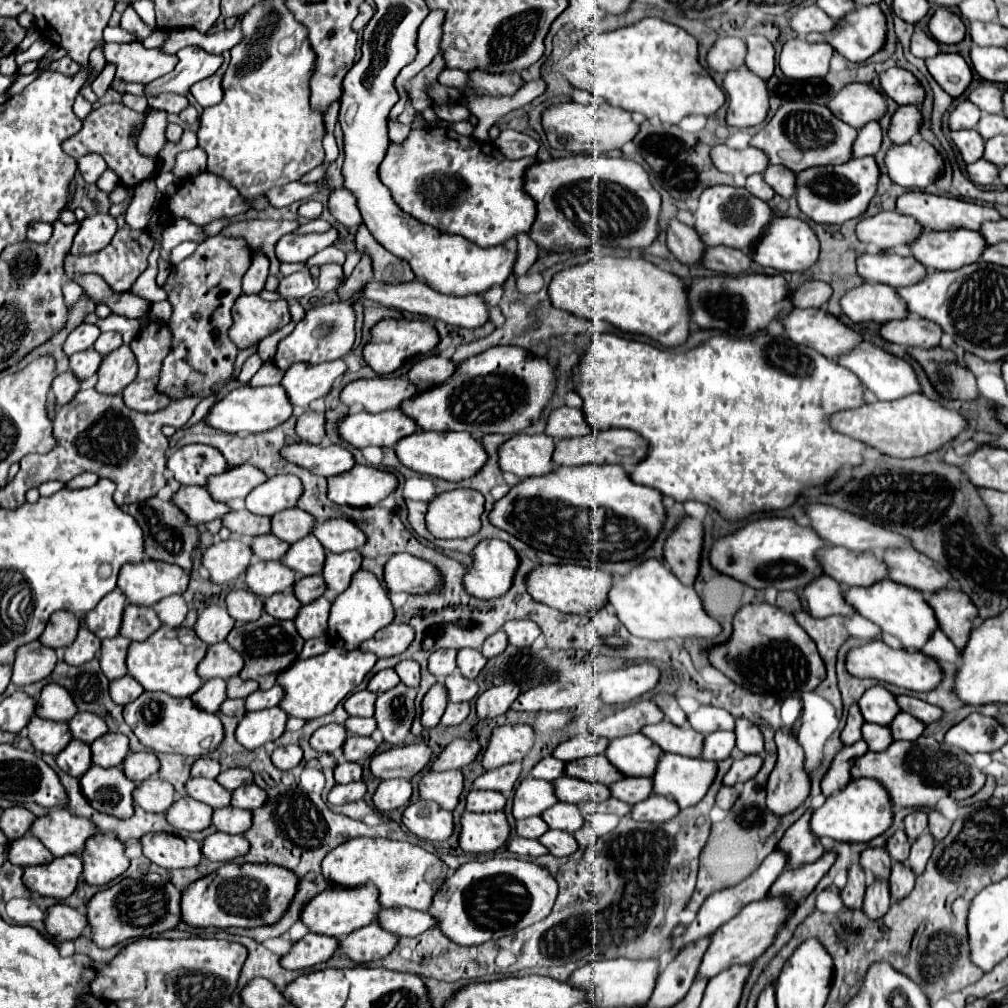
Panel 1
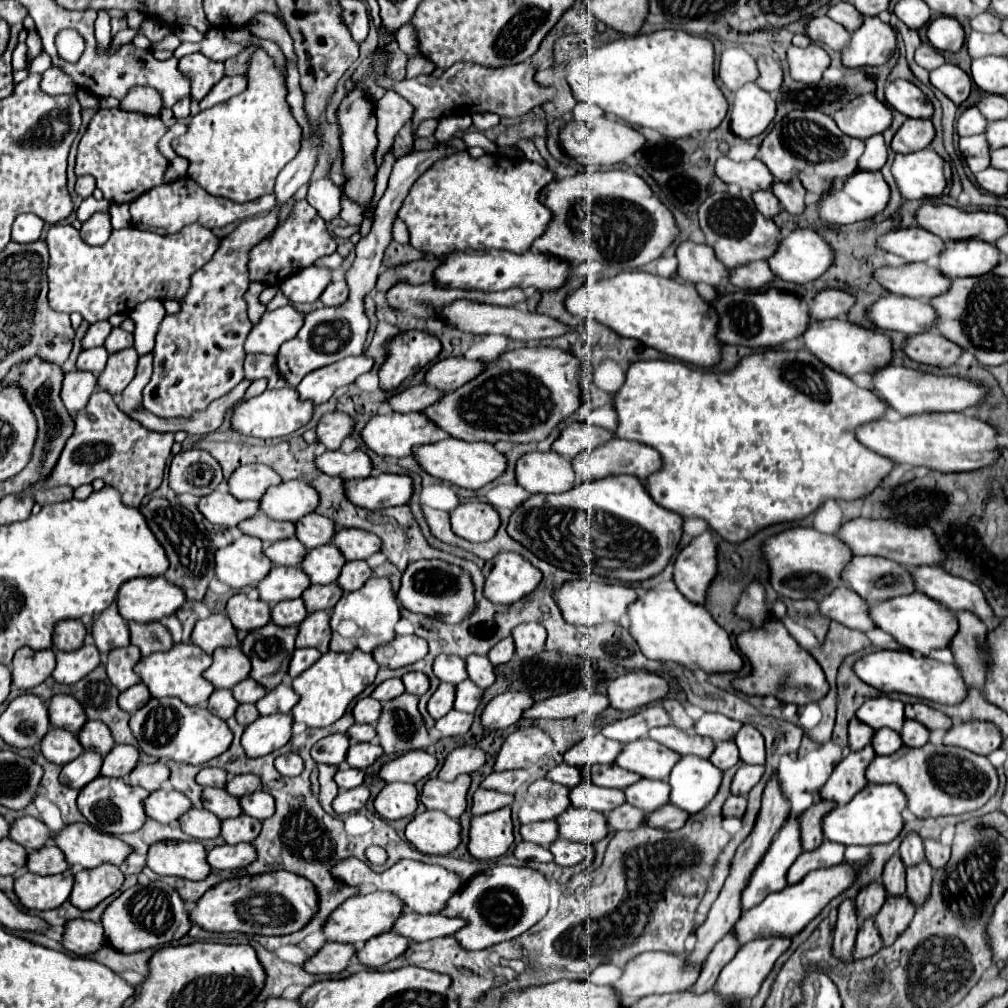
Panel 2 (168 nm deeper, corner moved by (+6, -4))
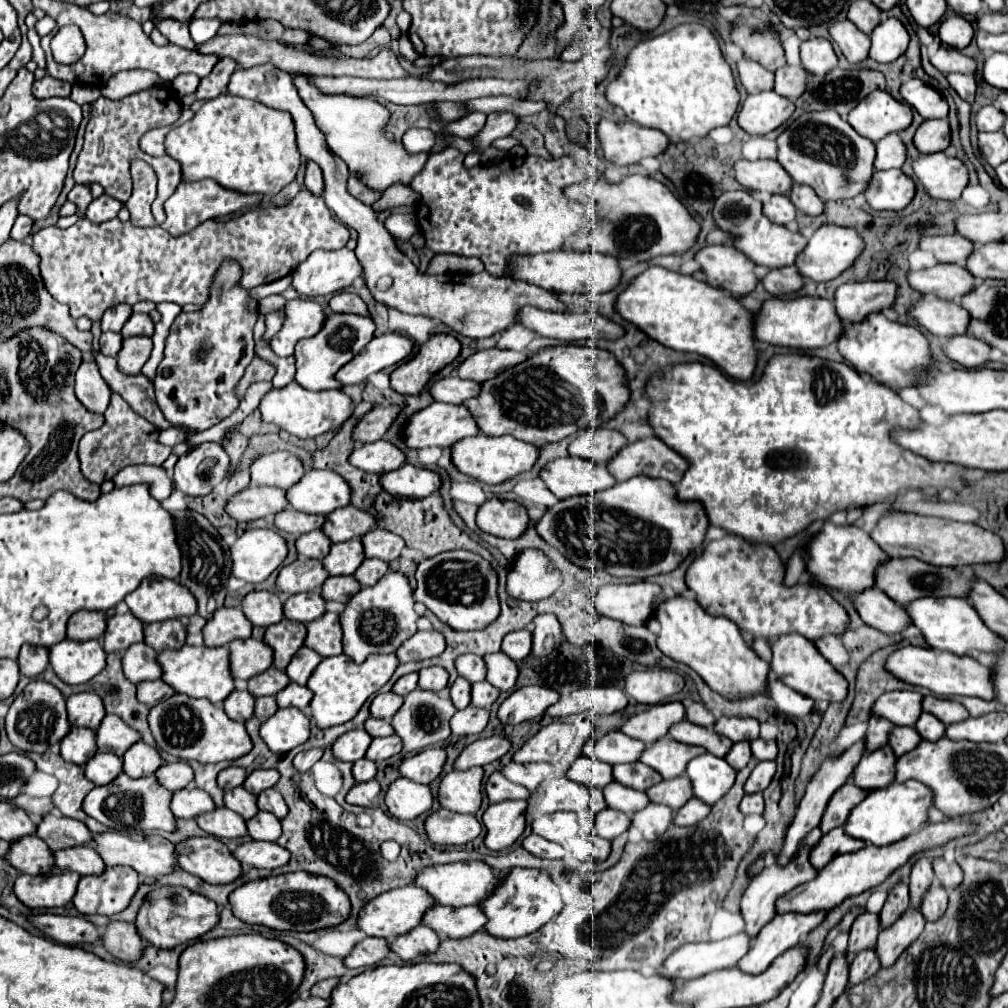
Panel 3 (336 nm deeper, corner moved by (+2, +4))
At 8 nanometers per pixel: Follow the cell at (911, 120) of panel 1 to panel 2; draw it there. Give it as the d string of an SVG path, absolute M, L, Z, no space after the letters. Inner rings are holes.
M909 118L895 134L891 148L893 148L893 152L909 154L909 152L917 152L921 148L927 148L933 142L933 138L935 138L935 128L933 128L931 120Z

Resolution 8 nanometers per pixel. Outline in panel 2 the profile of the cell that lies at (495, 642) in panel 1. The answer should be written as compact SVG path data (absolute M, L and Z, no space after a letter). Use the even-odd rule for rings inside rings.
M509 636L509 638L501 640L495 648L491 648L491 652L489 652L487 656L489 656L489 660L491 660L495 666L499 666L499 664L509 662L509 660L513 658L513 654L515 654L515 642L513 642L513 638Z

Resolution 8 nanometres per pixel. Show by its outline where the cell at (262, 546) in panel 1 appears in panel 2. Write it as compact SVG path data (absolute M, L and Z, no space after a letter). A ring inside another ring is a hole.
M295 538L273 542L271 546L265 548L265 556L269 556L269 560L279 566L299 566L305 554L307 554L307 548Z

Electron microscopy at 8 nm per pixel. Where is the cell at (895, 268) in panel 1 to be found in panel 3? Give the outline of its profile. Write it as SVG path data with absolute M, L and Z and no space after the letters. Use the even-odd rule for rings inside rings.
M935 264L923 270L911 270L907 274L909 286L921 294L933 294L945 300L953 300L973 290L975 278L957 264Z

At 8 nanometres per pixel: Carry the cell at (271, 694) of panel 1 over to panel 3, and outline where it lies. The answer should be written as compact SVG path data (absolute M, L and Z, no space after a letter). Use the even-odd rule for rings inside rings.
M291 682L287 688L283 688L275 694L275 700L277 700L279 708L295 706L299 710L305 710L309 706L311 698L313 698L313 692L307 686L299 686L295 682Z

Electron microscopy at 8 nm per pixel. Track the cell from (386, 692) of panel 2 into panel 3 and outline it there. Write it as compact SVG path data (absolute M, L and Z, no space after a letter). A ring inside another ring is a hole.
M405 674L405 676L401 676L395 684L393 684L393 692L395 694L399 694L399 696L405 696L405 694L409 694L411 690L415 690L417 688L417 674Z

